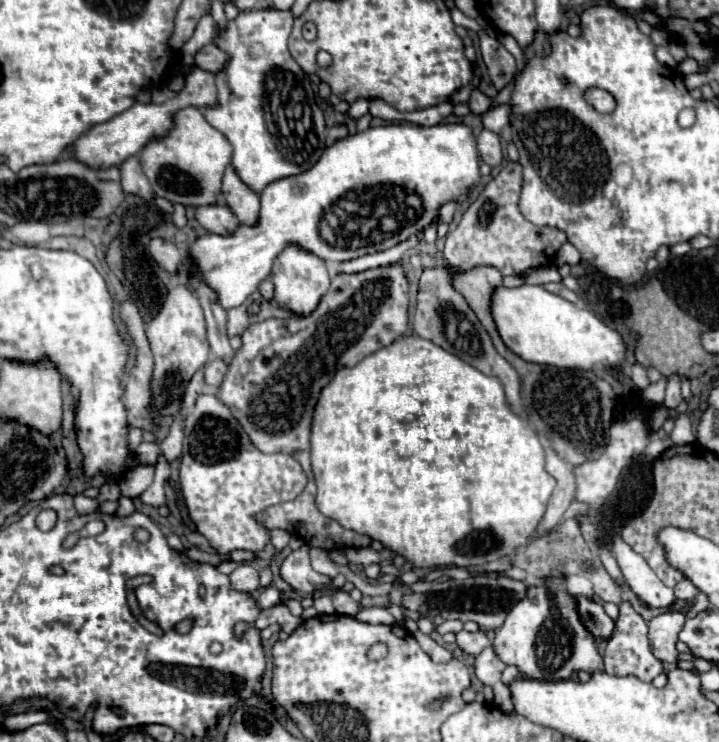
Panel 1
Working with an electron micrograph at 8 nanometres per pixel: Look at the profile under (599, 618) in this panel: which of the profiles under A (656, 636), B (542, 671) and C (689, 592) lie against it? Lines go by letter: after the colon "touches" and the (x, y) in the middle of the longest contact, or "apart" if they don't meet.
A: apart
B: touches (583, 622)
C: apart

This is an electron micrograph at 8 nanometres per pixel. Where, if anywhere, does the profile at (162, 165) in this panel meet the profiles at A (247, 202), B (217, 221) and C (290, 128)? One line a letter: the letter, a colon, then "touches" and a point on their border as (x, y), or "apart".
A: touches (221, 181)
B: touches (206, 203)
C: touches (220, 132)

